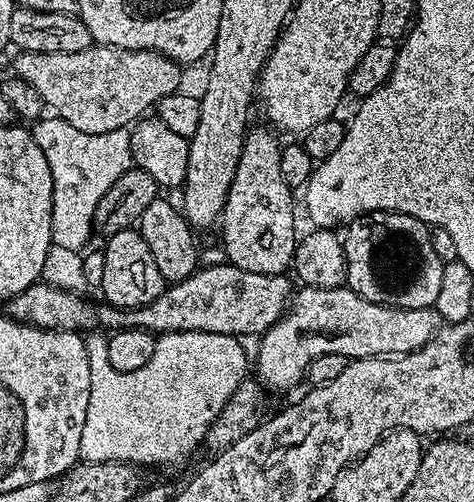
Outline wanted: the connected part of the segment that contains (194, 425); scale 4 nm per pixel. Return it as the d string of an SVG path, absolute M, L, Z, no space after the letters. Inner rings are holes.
M94 331L85 338L88 371L92 371L92 387L88 395L88 415L84 419L84 435L80 439L82 461L127 461L129 465L178 465L186 461L206 440L206 433L222 413L228 399L241 381L247 380L246 349L237 337L200 331L164 333L156 340L152 359L140 371L117 373L108 363L106 337Z

